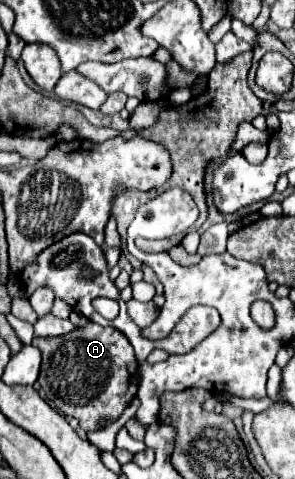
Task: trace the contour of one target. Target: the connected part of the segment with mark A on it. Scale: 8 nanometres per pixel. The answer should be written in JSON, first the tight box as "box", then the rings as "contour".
{"box":[32,322,138,430],"contour":[[[88,322],[88,326],[78,328],[70,334],[58,336],[58,338],[34,338],[32,344],[40,348],[42,352],[42,368],[38,382],[42,390],[46,392],[48,400],[68,418],[78,418],[80,426],[88,430],[102,430],[116,422],[122,412],[128,408],[132,398],[136,396],[136,382],[138,382],[138,362],[134,358],[134,350],[130,342],[126,342],[126,336],[114,328],[102,328],[94,322]]]}

